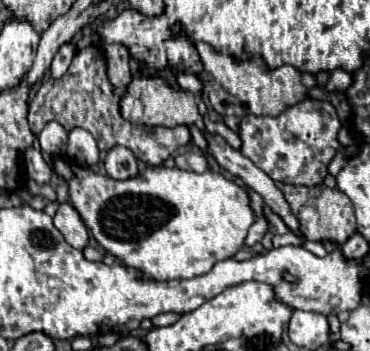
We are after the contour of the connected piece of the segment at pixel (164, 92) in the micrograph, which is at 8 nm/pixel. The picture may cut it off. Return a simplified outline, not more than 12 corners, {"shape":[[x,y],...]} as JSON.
{"shape":[[133,75],[121,97],[129,119],[141,99],[145,125],[205,129],[195,95],[163,77]]}

